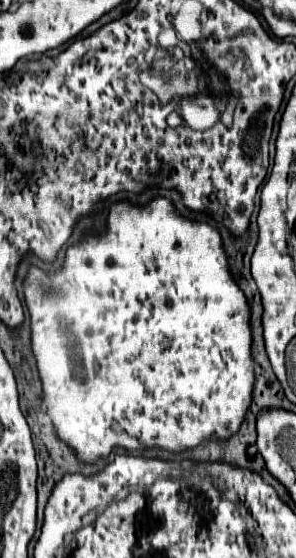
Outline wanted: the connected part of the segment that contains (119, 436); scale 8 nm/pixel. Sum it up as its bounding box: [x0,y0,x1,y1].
[24,198,254,462]

